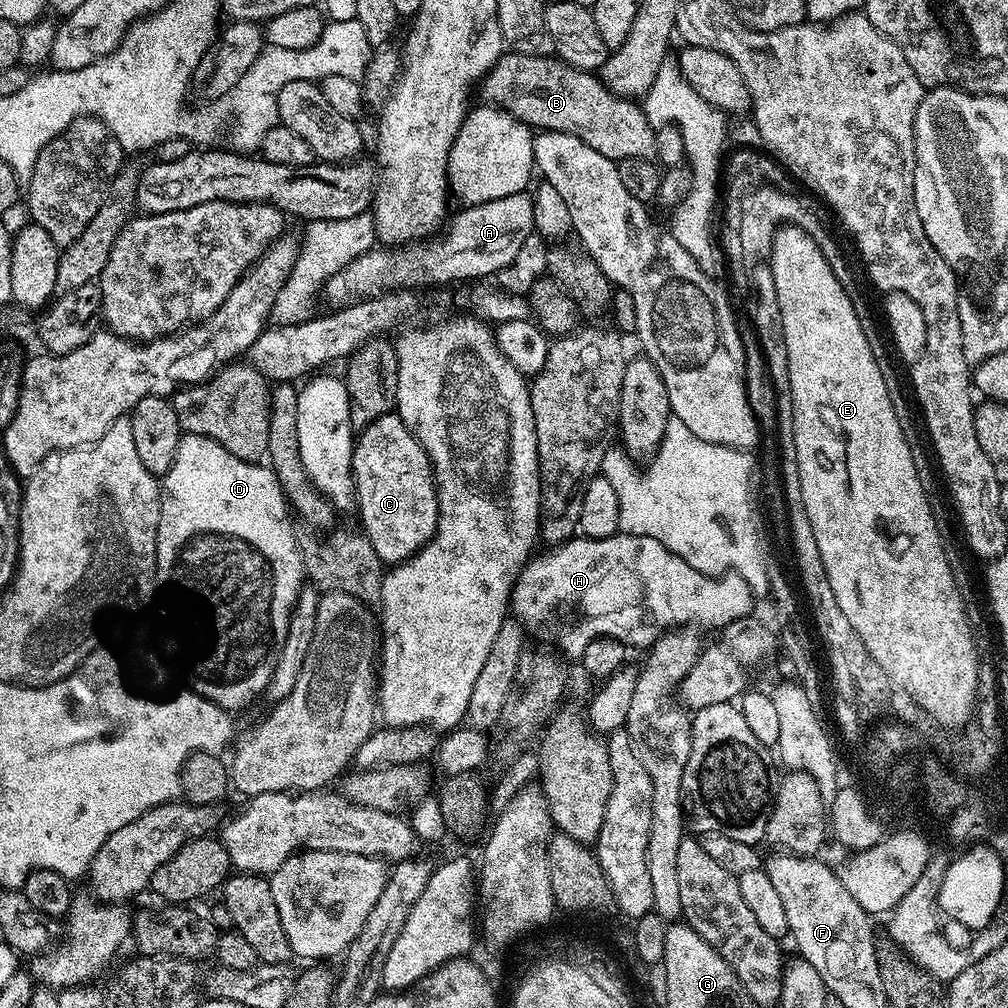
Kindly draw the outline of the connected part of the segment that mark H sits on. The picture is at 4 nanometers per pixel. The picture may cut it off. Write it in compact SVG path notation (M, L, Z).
M617 534L601 540L573 538L548 550L545 556L533 555L530 564L536 567L536 577L525 588L520 582L512 588L511 615L519 621L525 633L536 632L538 639L549 640L553 644L549 645L558 650L561 657L569 656L573 662L579 661L590 642L603 636L621 640L632 648L649 648L660 635L676 627L722 630L732 621L747 619L754 600L754 593L741 576L728 573L710 577L693 572L688 563L682 562L649 536Z

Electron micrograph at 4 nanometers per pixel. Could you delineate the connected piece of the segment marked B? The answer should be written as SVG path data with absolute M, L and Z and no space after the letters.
M508 50L483 78L480 87L487 103L503 108L533 130L570 132L586 142L590 150L598 150L598 154L617 162L630 158L656 160L656 133L647 121L643 107L631 99L613 95L595 71L576 68L555 55L531 56Z

